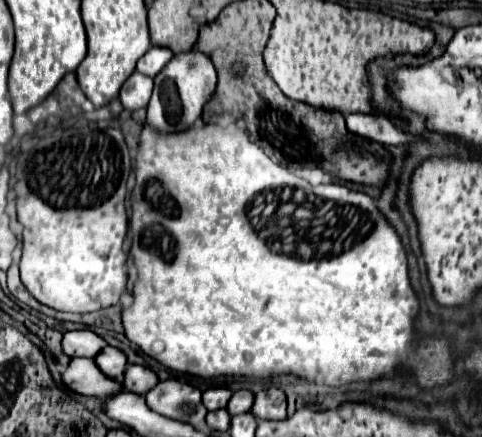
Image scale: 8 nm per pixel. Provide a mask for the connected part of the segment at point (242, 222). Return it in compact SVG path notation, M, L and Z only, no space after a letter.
M145 124L139 136L139 148L135 156L135 188L131 210L131 254L137 266L137 282L133 284L133 304L129 308L123 308L121 320L125 336L145 354L159 360L163 366L205 378L219 374L271 376L289 370L301 378L305 376L307 380L325 386L373 380L375 376L389 374L399 364L399 360L409 362L415 368L415 380L427 388L451 382L459 374L461 366L451 364L445 340L427 340L421 342L419 352L413 350L413 316L417 314L417 298L413 296L409 284L407 256L399 236L379 214L373 198L363 192L349 190L341 184L307 186L307 180L297 178L285 168L275 166L275 162L259 146L255 146L249 136L235 124L227 128L221 128L217 124L205 124L201 128L191 126L191 130L187 128L175 134L157 132L149 124Z

